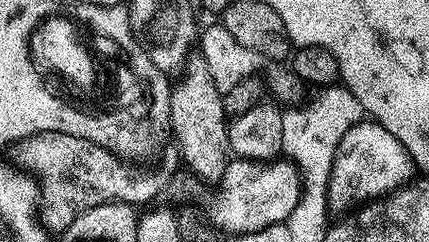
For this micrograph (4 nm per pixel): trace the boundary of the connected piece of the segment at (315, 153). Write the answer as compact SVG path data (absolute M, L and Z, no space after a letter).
M336 83L323 88L319 93L321 94L308 105L304 103L287 108L282 115L282 153L297 168L302 183L305 183L309 176L330 175L339 139L346 130L364 117L360 101L345 86Z

